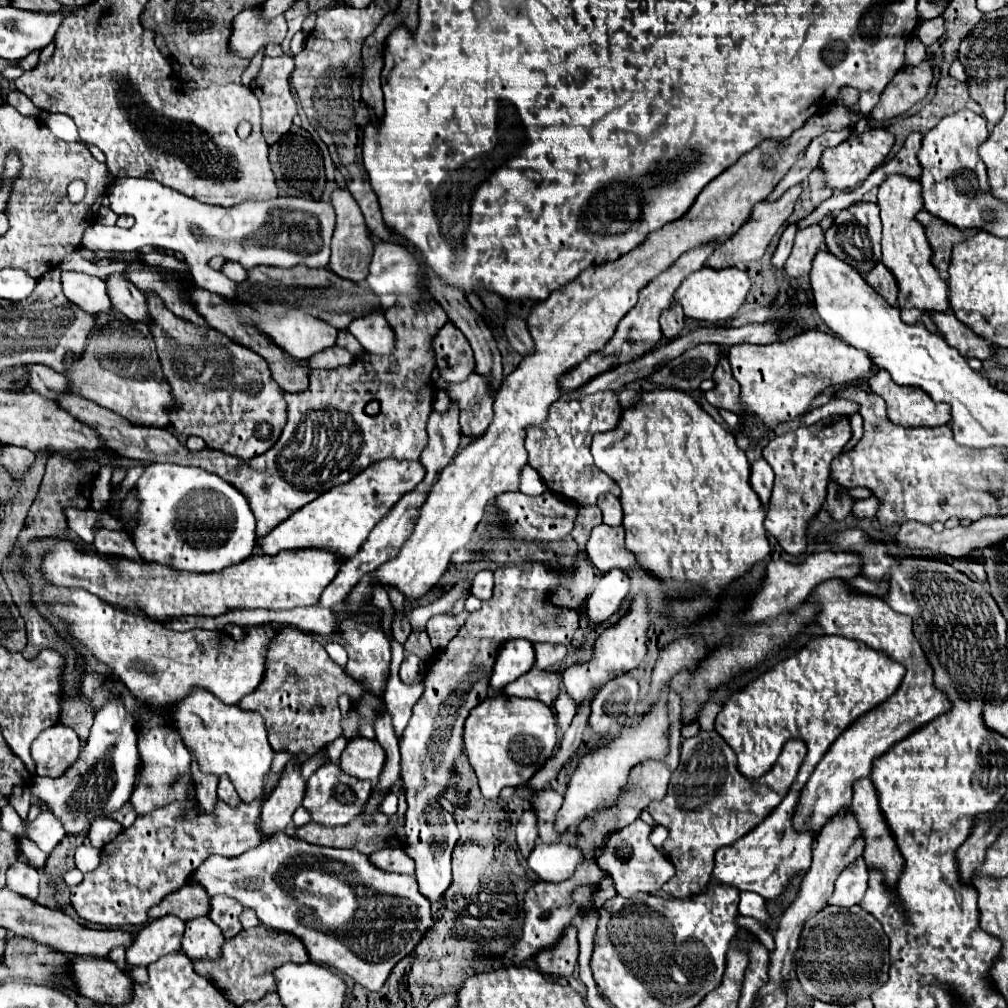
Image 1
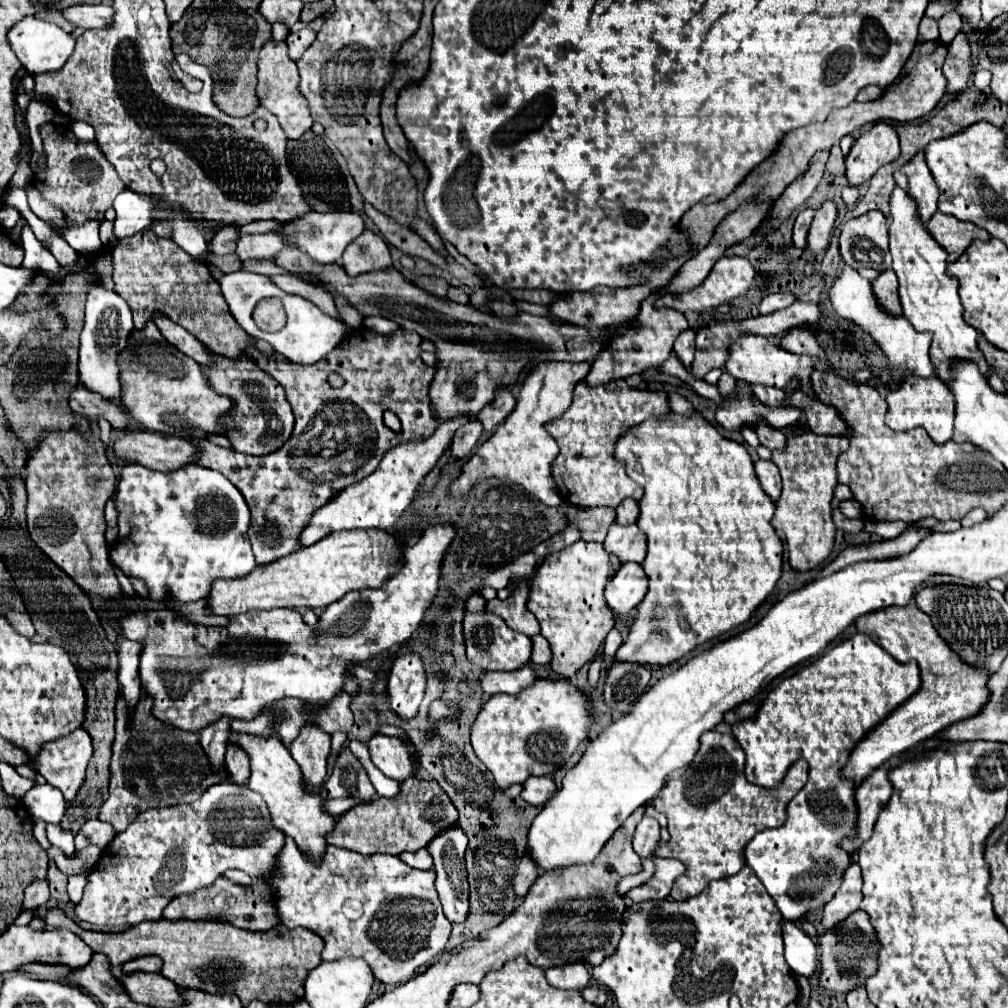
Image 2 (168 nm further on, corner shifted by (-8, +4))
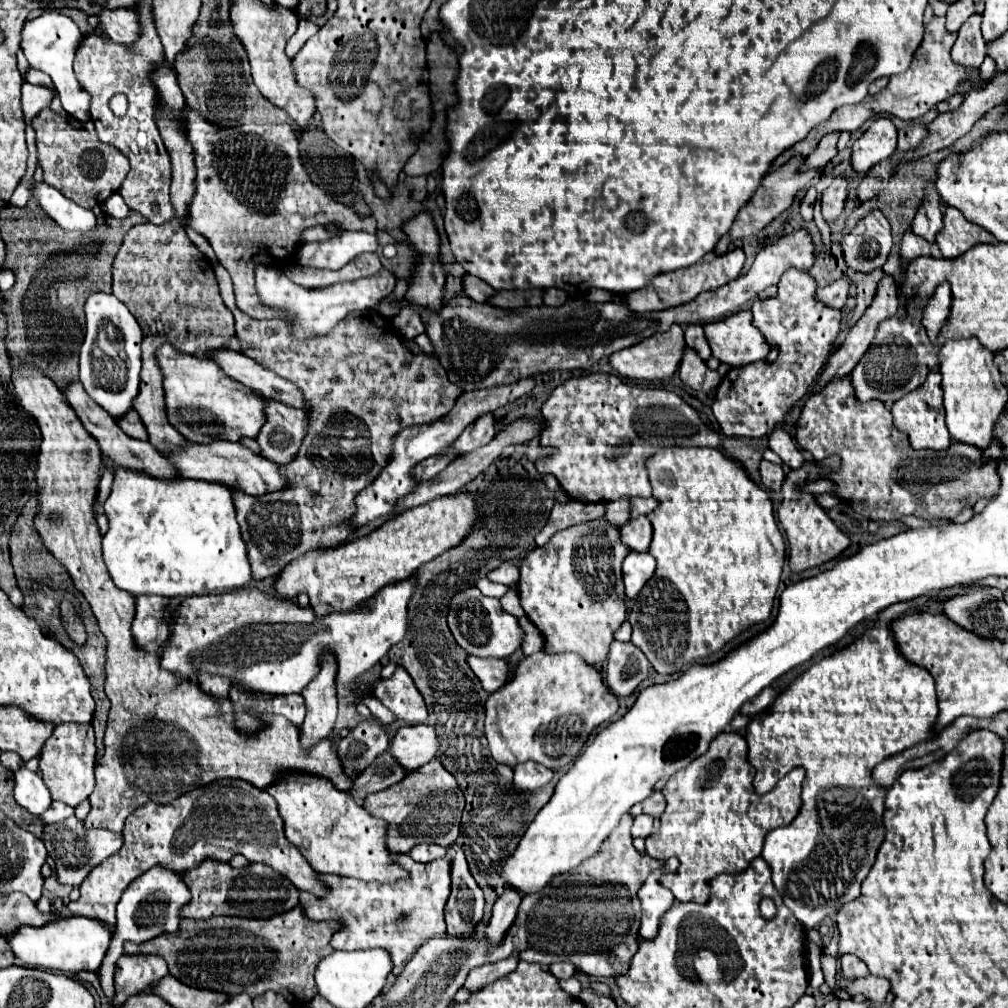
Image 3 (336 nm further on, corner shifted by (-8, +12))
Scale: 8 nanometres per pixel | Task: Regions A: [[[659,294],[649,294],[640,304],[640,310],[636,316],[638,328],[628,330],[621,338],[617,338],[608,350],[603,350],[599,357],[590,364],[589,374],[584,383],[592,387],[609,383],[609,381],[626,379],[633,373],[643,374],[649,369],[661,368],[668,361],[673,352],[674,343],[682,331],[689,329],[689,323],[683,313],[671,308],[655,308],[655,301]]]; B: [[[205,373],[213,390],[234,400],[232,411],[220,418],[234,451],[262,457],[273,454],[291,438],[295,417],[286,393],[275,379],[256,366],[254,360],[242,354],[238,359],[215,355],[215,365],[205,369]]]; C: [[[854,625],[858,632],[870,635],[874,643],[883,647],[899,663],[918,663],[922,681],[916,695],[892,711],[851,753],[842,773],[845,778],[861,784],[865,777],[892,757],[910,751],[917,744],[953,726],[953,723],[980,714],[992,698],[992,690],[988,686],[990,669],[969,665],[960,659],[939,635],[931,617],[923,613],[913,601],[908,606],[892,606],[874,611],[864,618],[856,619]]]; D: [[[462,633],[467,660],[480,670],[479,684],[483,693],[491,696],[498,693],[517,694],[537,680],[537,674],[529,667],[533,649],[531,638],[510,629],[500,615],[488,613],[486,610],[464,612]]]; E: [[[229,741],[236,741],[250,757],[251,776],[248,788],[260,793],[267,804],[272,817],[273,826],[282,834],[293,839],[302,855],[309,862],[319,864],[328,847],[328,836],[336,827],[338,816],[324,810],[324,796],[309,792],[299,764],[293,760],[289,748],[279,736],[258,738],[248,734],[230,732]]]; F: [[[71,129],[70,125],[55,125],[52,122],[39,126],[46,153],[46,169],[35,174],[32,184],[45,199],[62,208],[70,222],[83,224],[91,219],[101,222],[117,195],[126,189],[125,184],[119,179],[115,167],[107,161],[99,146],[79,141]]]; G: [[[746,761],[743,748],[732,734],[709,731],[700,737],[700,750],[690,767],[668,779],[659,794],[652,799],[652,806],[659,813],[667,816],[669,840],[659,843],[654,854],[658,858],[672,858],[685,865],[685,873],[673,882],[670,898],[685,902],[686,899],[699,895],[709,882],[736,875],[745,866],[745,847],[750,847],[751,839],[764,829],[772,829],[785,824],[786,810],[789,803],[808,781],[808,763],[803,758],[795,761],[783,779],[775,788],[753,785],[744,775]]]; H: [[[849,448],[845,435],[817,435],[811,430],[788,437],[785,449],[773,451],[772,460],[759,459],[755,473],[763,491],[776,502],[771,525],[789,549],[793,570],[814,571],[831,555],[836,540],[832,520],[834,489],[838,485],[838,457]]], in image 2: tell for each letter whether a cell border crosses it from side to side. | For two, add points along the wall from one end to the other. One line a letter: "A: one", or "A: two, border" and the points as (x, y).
A: one
B: one
C: one
D: two, border (528, 666), (520, 666), (513, 670), (480, 670)
E: one
F: one
G: one
H: two, border (772, 460), (778, 468), (781, 479), (781, 490), (778, 499), (775, 501)

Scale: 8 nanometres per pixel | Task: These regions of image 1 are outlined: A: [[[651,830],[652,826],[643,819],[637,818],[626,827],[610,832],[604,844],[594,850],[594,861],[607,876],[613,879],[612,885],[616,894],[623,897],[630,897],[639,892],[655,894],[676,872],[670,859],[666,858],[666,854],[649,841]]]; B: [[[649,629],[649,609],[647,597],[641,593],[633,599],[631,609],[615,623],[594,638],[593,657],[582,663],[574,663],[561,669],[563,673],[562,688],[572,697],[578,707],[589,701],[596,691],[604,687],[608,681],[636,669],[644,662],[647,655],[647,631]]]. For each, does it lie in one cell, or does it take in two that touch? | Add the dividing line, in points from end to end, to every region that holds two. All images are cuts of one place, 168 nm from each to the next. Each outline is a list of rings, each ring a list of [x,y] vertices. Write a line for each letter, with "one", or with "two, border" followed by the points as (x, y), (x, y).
A: one
B: one

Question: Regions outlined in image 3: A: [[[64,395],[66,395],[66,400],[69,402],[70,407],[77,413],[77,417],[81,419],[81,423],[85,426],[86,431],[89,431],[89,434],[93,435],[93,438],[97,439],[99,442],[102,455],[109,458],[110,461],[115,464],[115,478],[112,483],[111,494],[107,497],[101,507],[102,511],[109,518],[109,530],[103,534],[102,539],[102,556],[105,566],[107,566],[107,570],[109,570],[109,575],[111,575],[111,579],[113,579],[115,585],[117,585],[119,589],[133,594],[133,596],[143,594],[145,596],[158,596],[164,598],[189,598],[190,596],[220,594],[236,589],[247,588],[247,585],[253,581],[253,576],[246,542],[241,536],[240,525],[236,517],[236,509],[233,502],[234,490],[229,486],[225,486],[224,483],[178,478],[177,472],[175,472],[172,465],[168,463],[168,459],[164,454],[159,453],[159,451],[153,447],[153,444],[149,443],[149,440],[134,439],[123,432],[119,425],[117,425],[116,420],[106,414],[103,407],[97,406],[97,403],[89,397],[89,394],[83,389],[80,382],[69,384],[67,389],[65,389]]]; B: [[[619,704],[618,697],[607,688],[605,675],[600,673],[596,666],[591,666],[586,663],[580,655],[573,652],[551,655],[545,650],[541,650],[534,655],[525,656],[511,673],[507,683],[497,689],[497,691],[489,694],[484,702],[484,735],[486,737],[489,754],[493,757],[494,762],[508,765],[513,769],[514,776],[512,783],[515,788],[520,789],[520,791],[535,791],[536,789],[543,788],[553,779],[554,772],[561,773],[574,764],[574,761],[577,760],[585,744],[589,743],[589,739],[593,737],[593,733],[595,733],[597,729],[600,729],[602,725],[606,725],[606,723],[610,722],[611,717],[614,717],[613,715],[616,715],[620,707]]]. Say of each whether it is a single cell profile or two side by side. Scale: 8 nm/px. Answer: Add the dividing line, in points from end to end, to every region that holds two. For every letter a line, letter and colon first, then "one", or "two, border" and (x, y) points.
A: two, border (115, 466), (121, 465), (129, 466), (132, 469), (147, 470), (161, 478), (177, 478)
B: two, border (512, 768), (519, 762), (535, 760), (544, 764), (553, 772)

